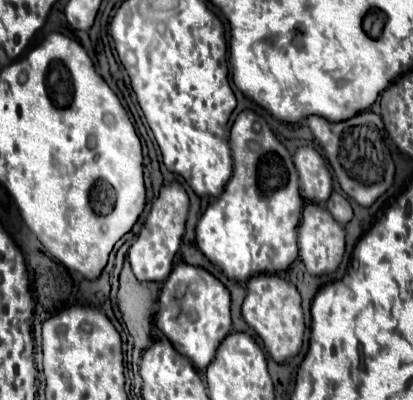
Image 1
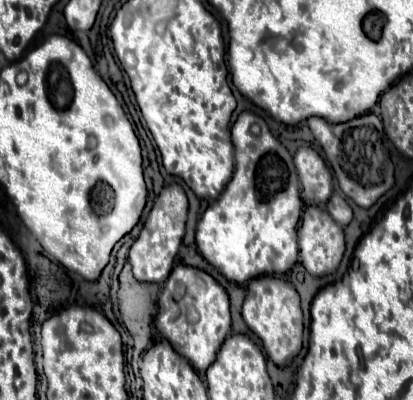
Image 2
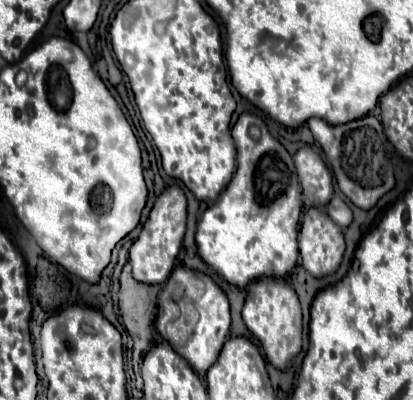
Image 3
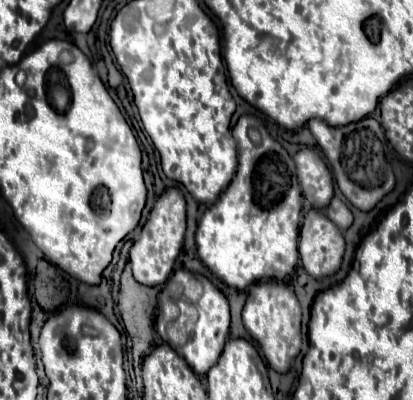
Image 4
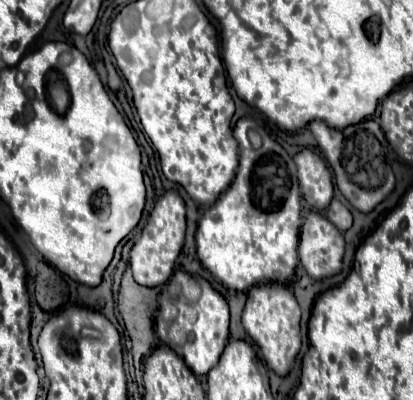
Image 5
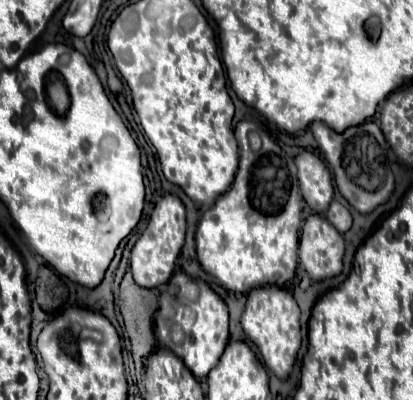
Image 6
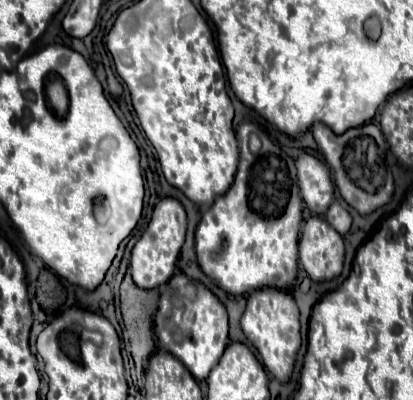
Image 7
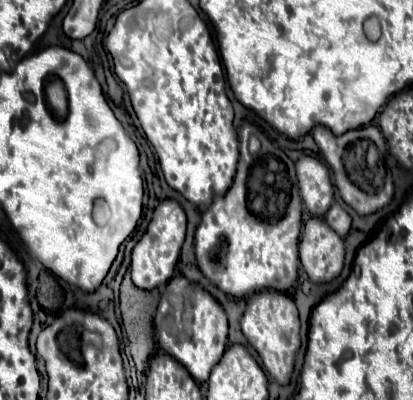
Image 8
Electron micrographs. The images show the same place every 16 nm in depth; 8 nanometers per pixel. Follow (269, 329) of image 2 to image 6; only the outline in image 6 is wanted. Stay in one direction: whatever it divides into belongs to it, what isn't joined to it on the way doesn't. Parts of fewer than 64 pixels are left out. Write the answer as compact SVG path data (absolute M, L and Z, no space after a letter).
M264 286L254 288L248 294L246 310L242 314L242 328L246 336L252 340L252 344L260 350L264 366L280 380L286 380L292 372L296 350L300 350L300 308L286 288L276 286Z

